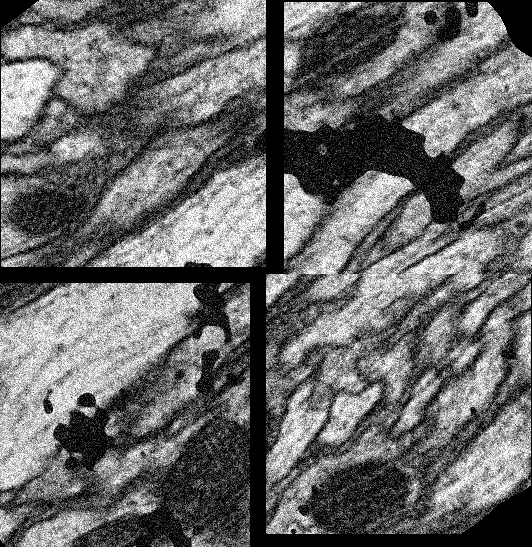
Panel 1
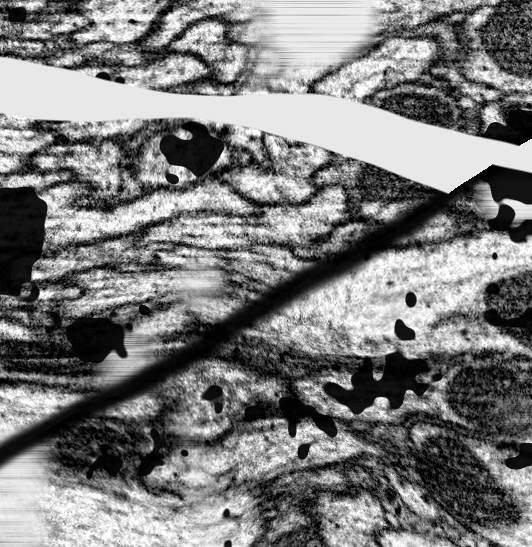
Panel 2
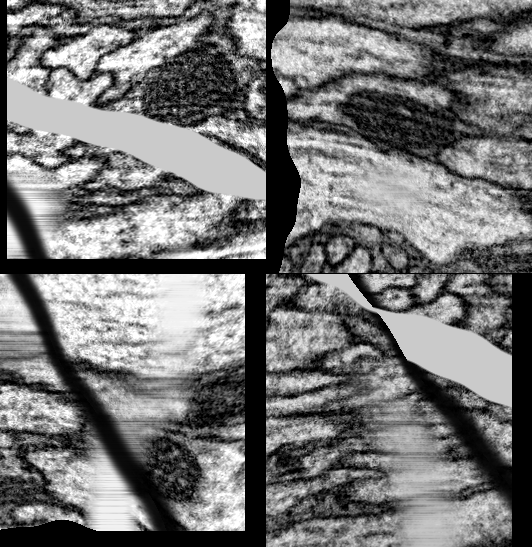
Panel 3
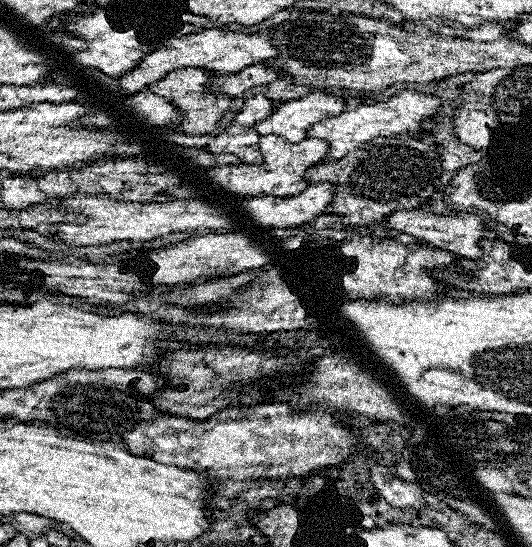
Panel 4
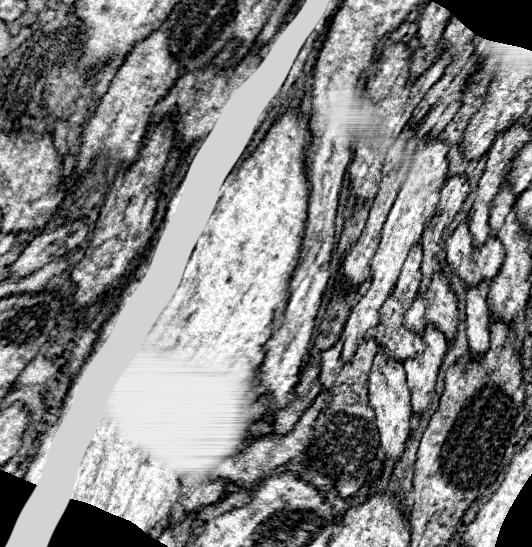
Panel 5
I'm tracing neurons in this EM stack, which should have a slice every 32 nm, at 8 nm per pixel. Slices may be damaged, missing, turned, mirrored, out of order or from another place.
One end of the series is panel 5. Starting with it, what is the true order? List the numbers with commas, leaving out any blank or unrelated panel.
5, 1, 3, 4, 2

